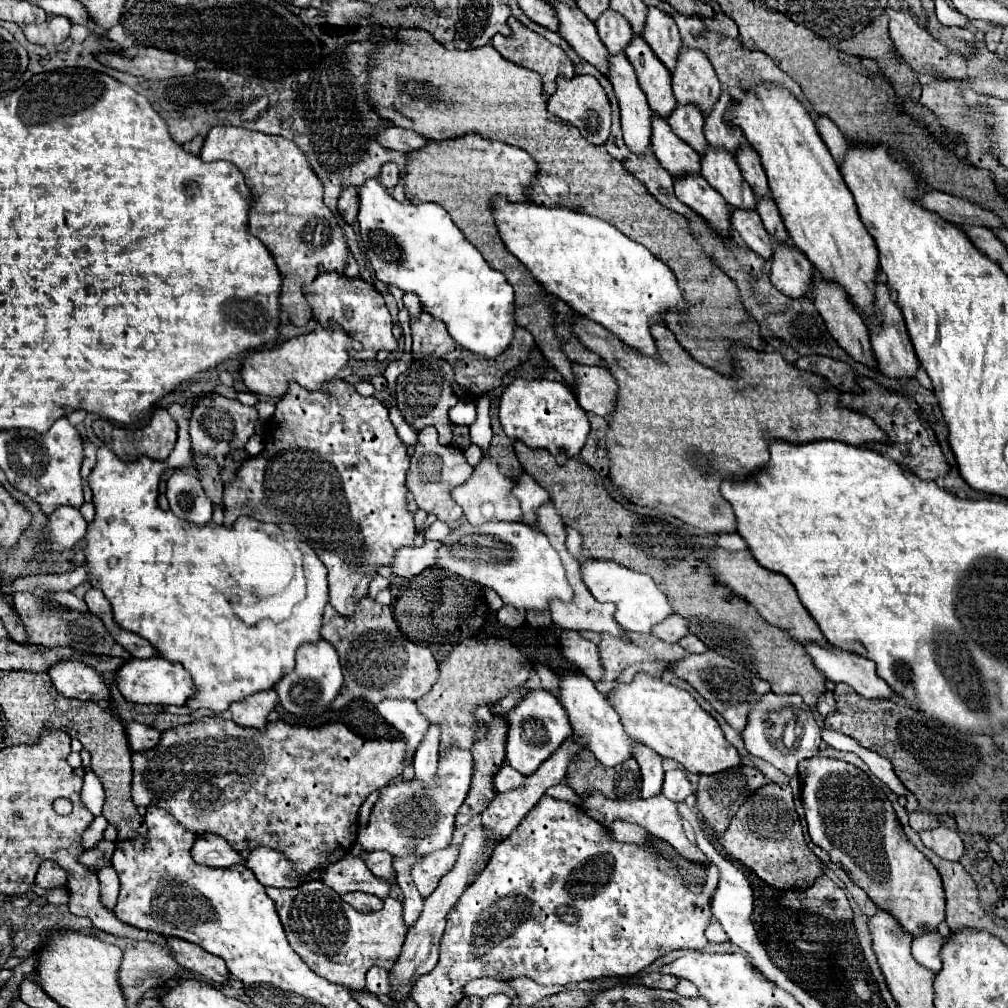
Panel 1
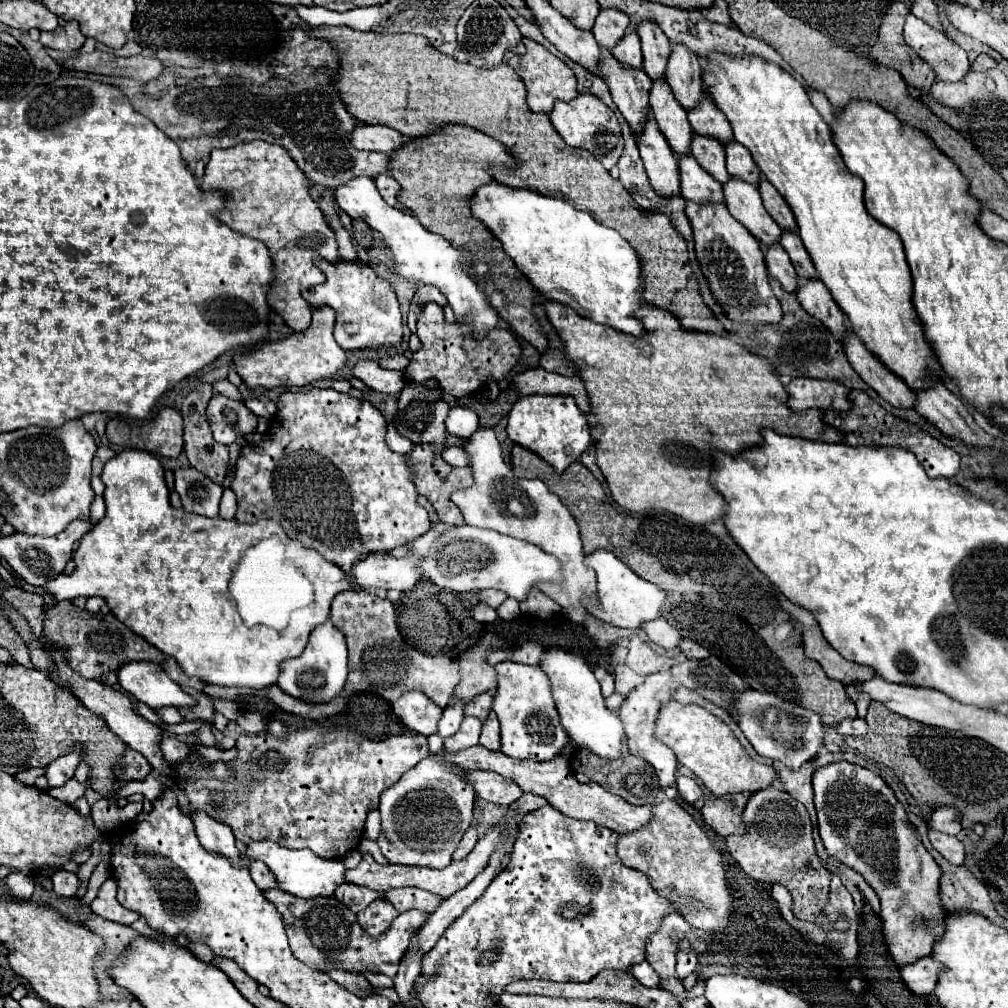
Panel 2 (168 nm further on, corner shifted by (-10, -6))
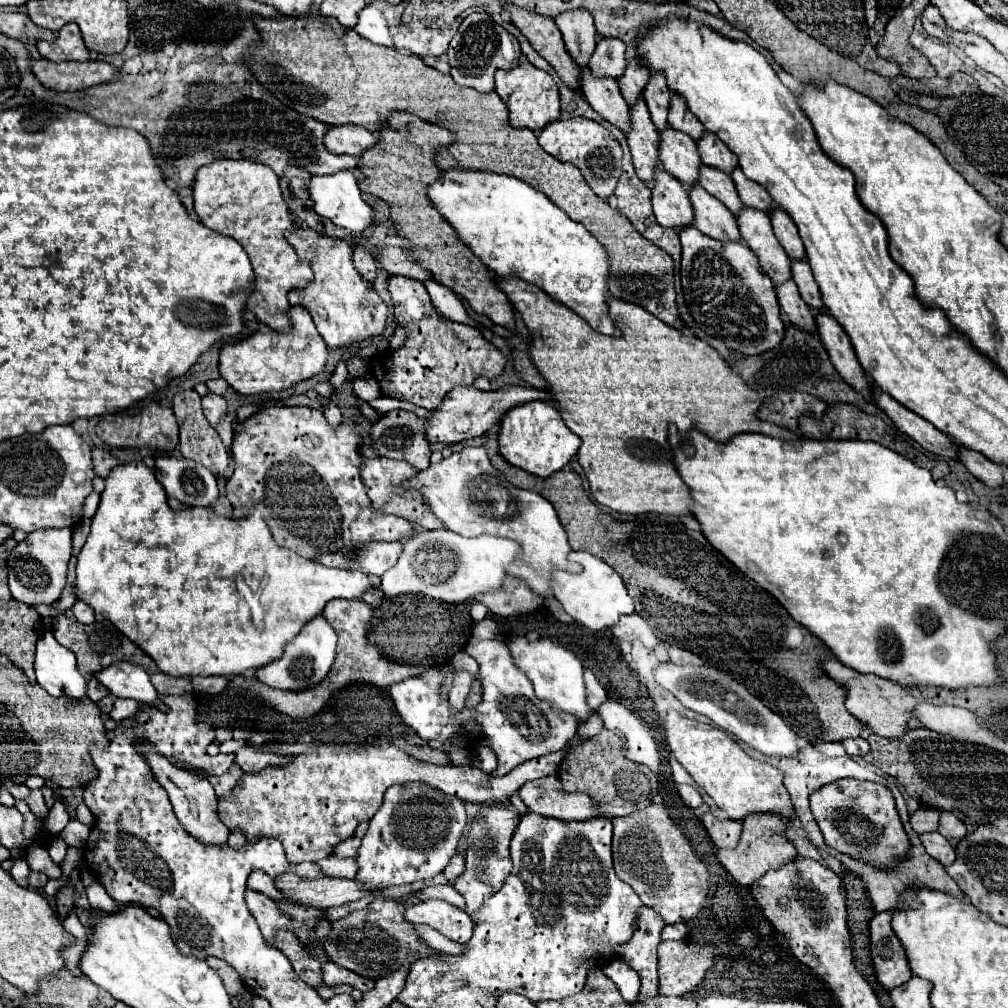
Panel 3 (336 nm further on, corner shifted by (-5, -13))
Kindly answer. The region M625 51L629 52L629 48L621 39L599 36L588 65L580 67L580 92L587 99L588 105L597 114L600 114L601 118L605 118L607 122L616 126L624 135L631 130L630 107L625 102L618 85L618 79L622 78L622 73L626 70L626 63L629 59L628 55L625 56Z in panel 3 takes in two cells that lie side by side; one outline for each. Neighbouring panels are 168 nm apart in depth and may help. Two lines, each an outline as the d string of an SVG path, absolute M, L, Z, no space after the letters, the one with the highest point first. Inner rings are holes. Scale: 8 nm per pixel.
M599 36L588 67L596 77L618 81L622 78L629 59L628 55L625 56L625 51L629 52L629 48L621 39Z
M580 67L580 92L601 118L616 126L624 135L631 130L630 107L623 98L618 81L596 77L588 67Z

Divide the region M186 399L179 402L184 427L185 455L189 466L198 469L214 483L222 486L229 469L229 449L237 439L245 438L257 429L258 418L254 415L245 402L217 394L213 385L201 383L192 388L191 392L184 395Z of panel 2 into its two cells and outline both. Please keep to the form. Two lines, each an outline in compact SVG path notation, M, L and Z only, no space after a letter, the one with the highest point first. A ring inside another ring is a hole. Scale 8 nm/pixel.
M203 382L192 388L190 393L184 395L186 399L184 399L182 403L179 402L179 405L181 407L180 412L184 421L183 450L187 456L189 466L198 469L199 472L204 473L204 475L213 480L214 483L222 486L229 469L229 449L228 446L214 441L212 431L209 427L205 414L208 403L215 393L213 385Z
M215 393L205 411L214 441L232 445L257 429L258 418L245 402Z

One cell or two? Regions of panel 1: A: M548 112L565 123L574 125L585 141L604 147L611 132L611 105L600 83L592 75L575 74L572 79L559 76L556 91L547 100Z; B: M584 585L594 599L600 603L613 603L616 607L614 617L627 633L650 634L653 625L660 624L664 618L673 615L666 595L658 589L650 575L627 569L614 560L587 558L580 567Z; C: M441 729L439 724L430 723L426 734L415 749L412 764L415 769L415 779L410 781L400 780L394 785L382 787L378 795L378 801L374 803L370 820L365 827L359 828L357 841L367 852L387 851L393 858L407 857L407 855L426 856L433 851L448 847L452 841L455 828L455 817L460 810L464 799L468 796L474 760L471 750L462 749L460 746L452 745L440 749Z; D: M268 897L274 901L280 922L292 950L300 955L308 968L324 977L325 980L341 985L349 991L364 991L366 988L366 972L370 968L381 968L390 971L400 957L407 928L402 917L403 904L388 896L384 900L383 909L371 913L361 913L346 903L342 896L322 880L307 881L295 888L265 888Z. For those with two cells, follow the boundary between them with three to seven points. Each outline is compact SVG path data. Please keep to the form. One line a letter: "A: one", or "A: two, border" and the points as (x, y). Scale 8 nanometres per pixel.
A: one
B: one
C: two, border (440, 749), (437, 752), (436, 767), (430, 782), (425, 783), (415, 778)
D: one

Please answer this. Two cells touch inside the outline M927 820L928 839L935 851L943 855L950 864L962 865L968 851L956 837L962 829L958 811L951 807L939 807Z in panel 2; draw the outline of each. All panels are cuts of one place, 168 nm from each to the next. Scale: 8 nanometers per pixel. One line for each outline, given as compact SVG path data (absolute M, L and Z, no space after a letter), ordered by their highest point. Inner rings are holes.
M939 807L933 811L927 820L929 830L956 836L962 829L961 817L958 811L951 807Z
M929 830L928 839L930 839L934 850L943 855L950 864L962 865L964 863L968 851L956 836Z

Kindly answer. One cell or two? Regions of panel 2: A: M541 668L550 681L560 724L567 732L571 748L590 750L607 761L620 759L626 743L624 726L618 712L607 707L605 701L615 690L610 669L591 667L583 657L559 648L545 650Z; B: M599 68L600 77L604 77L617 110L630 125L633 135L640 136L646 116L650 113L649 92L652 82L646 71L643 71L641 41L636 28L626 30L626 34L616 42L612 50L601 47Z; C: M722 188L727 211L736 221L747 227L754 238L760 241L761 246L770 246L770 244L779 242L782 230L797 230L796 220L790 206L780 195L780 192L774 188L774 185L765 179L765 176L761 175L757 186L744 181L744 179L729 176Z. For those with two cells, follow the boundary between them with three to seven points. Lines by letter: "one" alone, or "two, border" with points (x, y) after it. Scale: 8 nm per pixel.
A: two, border (594, 667), (592, 671), (600, 686), (600, 692), (605, 697)
B: two, border (611, 50), (611, 54), (619, 62), (629, 67), (642, 68)
C: two, border (757, 186), (757, 191), (765, 210), (783, 229)

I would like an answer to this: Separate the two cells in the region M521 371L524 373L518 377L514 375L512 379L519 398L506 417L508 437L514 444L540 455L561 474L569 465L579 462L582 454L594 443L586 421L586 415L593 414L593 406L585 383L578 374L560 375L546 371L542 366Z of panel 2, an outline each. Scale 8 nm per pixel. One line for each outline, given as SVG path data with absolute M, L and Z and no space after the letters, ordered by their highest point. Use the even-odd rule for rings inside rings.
M542 366L529 370L522 369L521 371L524 373L520 373L518 377L514 375L512 379L512 384L519 392L519 396L534 394L570 395L574 397L582 413L593 414L592 402L590 402L585 383L578 374L560 375L546 371Z
M570 395L519 396L506 417L506 430L514 444L537 453L561 474L569 465L579 462L582 454L594 443L586 417Z

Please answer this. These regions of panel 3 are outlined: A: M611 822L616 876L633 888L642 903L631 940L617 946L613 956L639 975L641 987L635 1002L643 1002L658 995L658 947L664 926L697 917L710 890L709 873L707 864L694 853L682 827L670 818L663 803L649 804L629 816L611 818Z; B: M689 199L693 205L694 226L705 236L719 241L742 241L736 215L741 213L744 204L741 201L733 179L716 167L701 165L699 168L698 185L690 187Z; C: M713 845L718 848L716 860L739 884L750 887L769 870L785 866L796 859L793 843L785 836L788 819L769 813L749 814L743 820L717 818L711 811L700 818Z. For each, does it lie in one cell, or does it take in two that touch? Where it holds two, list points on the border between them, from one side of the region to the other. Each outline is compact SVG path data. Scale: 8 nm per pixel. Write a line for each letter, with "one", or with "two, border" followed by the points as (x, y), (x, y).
A: two, border (642, 905), (648, 905), (665, 924)
B: two, border (698, 185), (716, 197), (735, 215)
C: two, border (742, 820), (737, 844), (732, 848), (718, 849)

